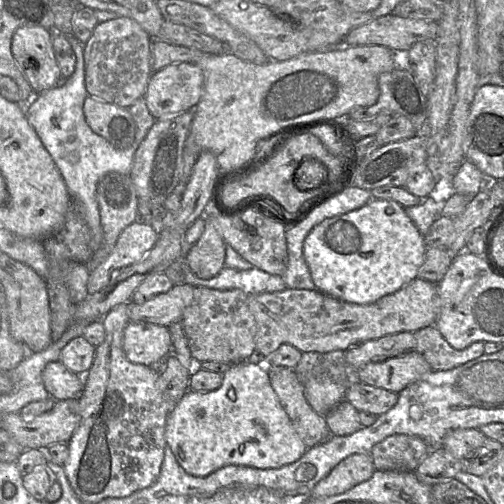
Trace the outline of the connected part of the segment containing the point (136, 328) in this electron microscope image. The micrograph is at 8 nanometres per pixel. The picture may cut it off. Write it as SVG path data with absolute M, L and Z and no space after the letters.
M129 322L123 334L123 350L133 363L158 366L173 352L167 326L146 322Z

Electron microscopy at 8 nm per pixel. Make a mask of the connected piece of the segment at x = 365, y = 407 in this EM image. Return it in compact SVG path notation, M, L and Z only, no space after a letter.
M354 380L347 388L345 400L359 412L382 415L396 405L398 394Z

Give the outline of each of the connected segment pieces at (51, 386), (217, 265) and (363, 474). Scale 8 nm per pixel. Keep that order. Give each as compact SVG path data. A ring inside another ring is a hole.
M60 361L49 362L42 379L50 397L56 401L77 398L84 384L84 376L71 371Z
M205 214L203 218L204 233L189 249L186 263L198 278L210 279L225 267L226 243L214 226L214 216Z
M353 454L341 461L312 491L312 499L342 494L369 480L376 471L371 454Z

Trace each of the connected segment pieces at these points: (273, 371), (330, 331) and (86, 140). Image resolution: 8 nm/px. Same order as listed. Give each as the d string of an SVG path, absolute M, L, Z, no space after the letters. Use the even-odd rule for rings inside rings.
M270 362L268 363L267 368L271 386L278 396L279 401L286 411L293 427L306 447L308 449L315 447L328 439L331 434L327 425L326 417L313 410L311 405L308 403L305 397L304 386L294 369L274 366Z
M416 278L399 291L366 305L345 302L321 291L285 289L280 292L249 295L249 309L255 318L257 326L255 350L260 351L265 357L269 358L272 353L284 344L293 345L302 353L327 353L345 351L350 347L386 335L400 332L414 333L435 324L440 312L440 297L437 284Z
M74 34L67 36L67 39L75 53L75 71L57 86L38 93L37 98L29 106L25 106L25 113L29 123L58 167L72 200L83 208L83 215L90 231L91 249L95 253L102 245L104 238L97 200L98 182L109 172L130 174L136 149L156 119L149 111L145 99L140 98L128 108L136 124L136 135L131 146L126 149L116 148L107 139L96 134L88 125L83 112L83 104L88 96L85 87L84 45Z

